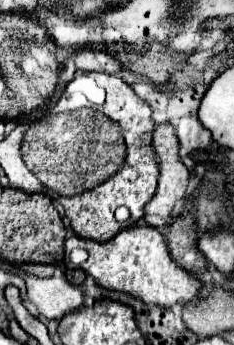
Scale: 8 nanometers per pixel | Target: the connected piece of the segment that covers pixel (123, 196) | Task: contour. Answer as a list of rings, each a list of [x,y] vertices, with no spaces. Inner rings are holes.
[[[111,76],[109,86],[107,86],[107,100],[99,110],[121,124],[125,144],[127,144],[127,160],[125,160],[123,168],[113,178],[105,180],[101,186],[87,190],[83,194],[63,196],[61,204],[65,208],[67,218],[71,220],[71,228],[75,230],[75,234],[79,238],[105,242],[105,240],[113,238],[119,230],[133,226],[143,216],[143,208],[151,200],[151,196],[155,194],[155,188],[157,188],[159,162],[157,162],[157,156],[153,150],[153,130],[155,130],[155,122],[151,118],[153,110],[145,100],[141,100],[135,94],[135,90],[129,84],[125,84],[121,78]],[[119,206],[129,208],[129,214],[131,214],[129,220],[117,222],[115,210]]]

